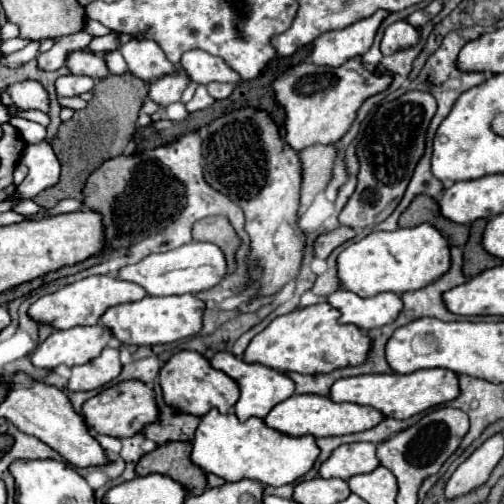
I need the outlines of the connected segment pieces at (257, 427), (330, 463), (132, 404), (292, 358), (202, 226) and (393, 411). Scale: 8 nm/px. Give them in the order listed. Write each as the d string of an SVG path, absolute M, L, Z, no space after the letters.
M211 409L199 423L193 439L191 459L205 473L215 473L225 481L241 481L255 479L263 485L287 485L295 483L299 477L311 471L313 463L319 457L319 445L315 437L291 437L277 429L265 425L259 417L249 417L247 421L239 421L235 413L219 413Z
M351 443L341 445L335 449L335 453L321 465L319 477L331 479L349 479L359 473L371 473L379 467L379 459L375 455L373 443Z
M131 379L131 381L121 381L117 385L111 385L103 389L99 395L91 397L83 405L81 415L97 433L111 435L111 437L133 437L141 433L147 425L159 421L159 407L155 401L155 391L147 383Z
M323 301L273 319L259 335L251 339L247 351L243 353L243 361L261 363L281 373L295 371L315 375L365 363L371 347L373 339L369 335L365 335L357 325L341 325L339 311Z
M205 217L193 225L193 237L197 241L209 241L223 249L229 265L229 273L235 273L235 253L241 245L241 239L227 217Z
M421 369L409 375L357 375L339 379L331 387L331 399L337 403L349 401L349 403L359 403L359 405L369 405L379 409L385 417L395 417L395 419L409 419L421 411L427 411L431 407L437 407L441 403L453 401L461 395L459 389L459 375L451 369Z

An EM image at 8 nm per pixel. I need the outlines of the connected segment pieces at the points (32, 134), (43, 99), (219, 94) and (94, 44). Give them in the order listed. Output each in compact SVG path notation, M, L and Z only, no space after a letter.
M11 115L11 117L9 117L9 123L11 123L13 127L17 127L19 133L21 133L21 137L23 137L27 143L31 143L31 145L41 143L41 141L45 139L45 135L47 135L47 129L45 129L43 125L33 123L33 121L27 121L27 119L21 121L21 117L17 117L17 115Z
M21 81L7 87L13 103L21 109L39 109L49 113L49 95L39 81Z
M209 83L207 85L207 91L213 99L225 99L231 95L233 91L233 85L231 83Z
M111 31L109 35L103 35L103 37L95 37L89 43L89 49L93 53L107 53L107 51L113 51L115 47L119 47L119 33L115 33L115 31Z

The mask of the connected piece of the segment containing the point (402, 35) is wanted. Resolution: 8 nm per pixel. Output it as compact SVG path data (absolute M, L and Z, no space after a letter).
M397 21L385 29L381 51L383 55L391 55L395 51L417 45L419 39L421 39L421 31L417 27L413 27L409 21Z

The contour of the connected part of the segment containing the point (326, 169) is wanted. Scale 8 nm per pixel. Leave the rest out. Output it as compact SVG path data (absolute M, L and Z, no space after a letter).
M311 145L301 151L303 161L303 185L301 185L301 207L299 215L307 211L317 193L325 191L333 177L333 163L337 159L335 145Z

